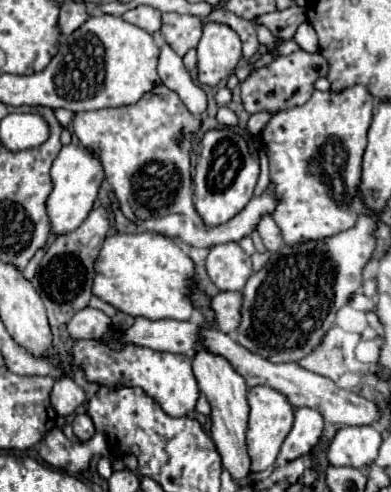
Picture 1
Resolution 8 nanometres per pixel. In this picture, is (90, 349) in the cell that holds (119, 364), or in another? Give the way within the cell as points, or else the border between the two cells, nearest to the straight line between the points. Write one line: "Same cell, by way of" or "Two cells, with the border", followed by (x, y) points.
Same cell, by way of (120, 362)

